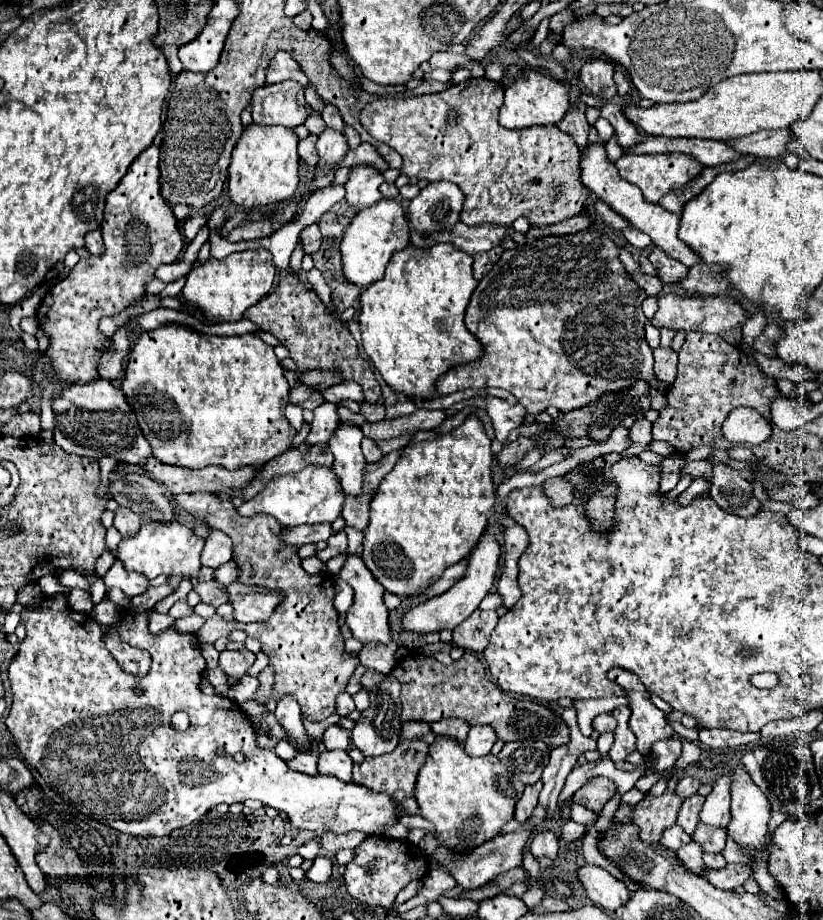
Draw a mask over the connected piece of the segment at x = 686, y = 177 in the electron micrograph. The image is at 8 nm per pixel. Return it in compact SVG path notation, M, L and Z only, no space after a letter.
M662 153L662 155L622 155L616 161L618 173L620 177L624 177L626 181L638 185L644 193L644 197L652 203L658 203L664 195L672 193L674 189L682 189L688 181L692 181L694 177L698 177L704 169L704 165L700 161L696 161L690 155L684 153Z

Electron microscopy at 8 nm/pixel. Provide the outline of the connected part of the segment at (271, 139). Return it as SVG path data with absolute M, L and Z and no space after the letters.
M250 125L244 129L242 137L236 143L232 161L228 167L228 195L230 199L244 207L264 207L292 199L300 183L300 155L298 155L298 137L292 129L286 127L260 127Z

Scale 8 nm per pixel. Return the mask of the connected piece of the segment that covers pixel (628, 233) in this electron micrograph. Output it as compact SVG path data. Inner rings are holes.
M628 227L628 229L624 229L622 231L624 233L624 237L626 237L626 241L630 243L630 245L634 245L636 249L646 249L648 245L652 245L652 239L646 235L646 233L642 233L640 229L636 229L636 227Z

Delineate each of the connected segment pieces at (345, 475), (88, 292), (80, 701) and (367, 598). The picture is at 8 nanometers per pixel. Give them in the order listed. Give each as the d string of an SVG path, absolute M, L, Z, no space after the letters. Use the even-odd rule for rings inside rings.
M340 423L332 439L328 441L330 451L334 455L332 469L340 477L342 487L346 495L350 497L360 497L362 495L362 485L364 485L364 473L366 473L366 459L360 449L362 441L362 431L356 425L346 425Z
M152 143L150 149L146 149L142 155L136 157L136 161L130 165L128 173L118 183L118 187L114 191L110 191L106 197L104 221L100 225L104 245L106 245L104 255L98 255L98 257L90 255L88 259L80 259L78 265L70 271L70 275L66 279L62 279L60 283L56 283L46 293L46 297L42 299L42 303L36 311L36 319L38 319L40 329L50 337L50 345L42 353L42 357L46 363L50 363L50 367L54 369L58 383L62 387L88 385L100 377L98 363L110 351L112 339L100 333L98 321L102 317L114 317L114 315L126 311L138 299L142 299L146 295L146 285L154 279L156 269L162 263L174 263L184 247L182 233L180 233L178 221L172 213L172 207L166 199L162 199L162 193L160 193L158 161L160 161L158 143Z
M58 593L42 597L38 607L24 607L20 613L26 637L8 667L14 701L6 717L6 727L26 763L38 769L44 781L66 803L72 803L80 813L94 819L98 811L100 823L138 837L168 835L178 827L198 821L220 803L232 805L246 799L258 799L280 813L284 811L294 827L308 831L376 833L396 821L398 805L388 795L372 793L366 787L344 783L334 777L310 777L292 771L274 751L256 749L254 729L242 717L238 705L226 697L206 697L200 691L206 661L202 651L194 647L192 633L170 627L166 633L150 635L148 617L154 611L156 607L146 611L120 611L120 621L110 629L110 633L116 633L122 641L146 649L152 655L152 669L142 679L120 669L104 645L108 631L88 613L72 611L68 595ZM136 687L142 689L142 695L134 693ZM176 711L188 713L190 727L186 731L176 731L172 727L170 719ZM236 753L244 753L244 759L236 761Z
M348 555L346 563L344 563L342 571L340 571L340 577L348 585L352 585L352 589L354 589L354 603L346 613L346 623L348 623L350 631L352 631L352 635L362 643L382 643L382 645L392 643L392 631L390 631L390 623L388 623L388 609L386 609L386 605L382 601L384 589L374 579L374 575L368 571L364 561L358 555Z

